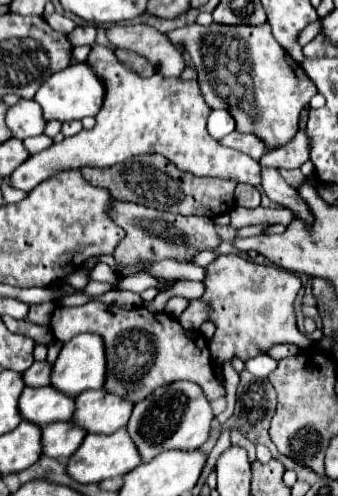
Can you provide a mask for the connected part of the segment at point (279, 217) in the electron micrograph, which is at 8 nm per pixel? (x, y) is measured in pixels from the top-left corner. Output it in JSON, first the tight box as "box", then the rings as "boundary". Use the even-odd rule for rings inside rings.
{"box":[231,208,293,228],"boundary":[[[235,208],[231,214],[231,226],[233,228],[245,228],[245,226],[259,226],[259,224],[289,224],[293,220],[291,210],[287,208]]]}

